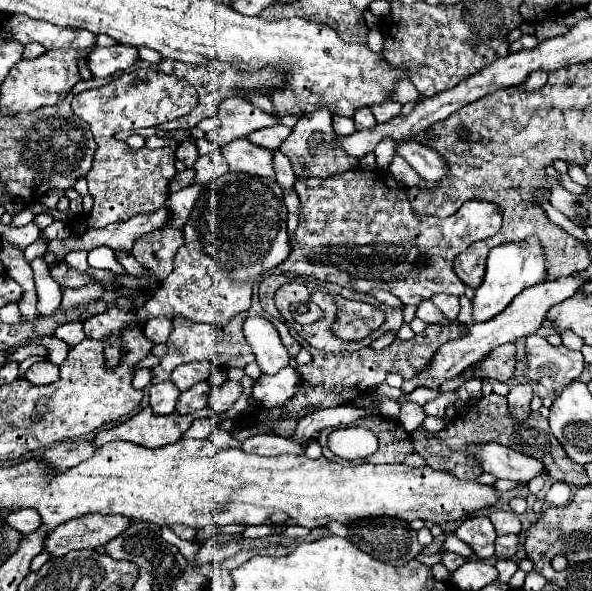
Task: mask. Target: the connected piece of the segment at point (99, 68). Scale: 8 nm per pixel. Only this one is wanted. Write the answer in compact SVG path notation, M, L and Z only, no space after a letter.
M96 46L88 58L88 70L92 74L92 78L108 78L114 72L126 70L128 66L132 66L138 60L138 50L134 46L110 46L110 48L100 48Z

